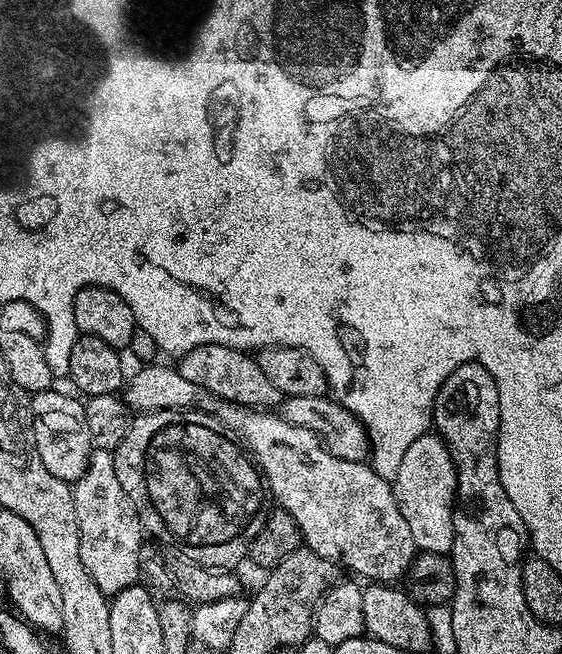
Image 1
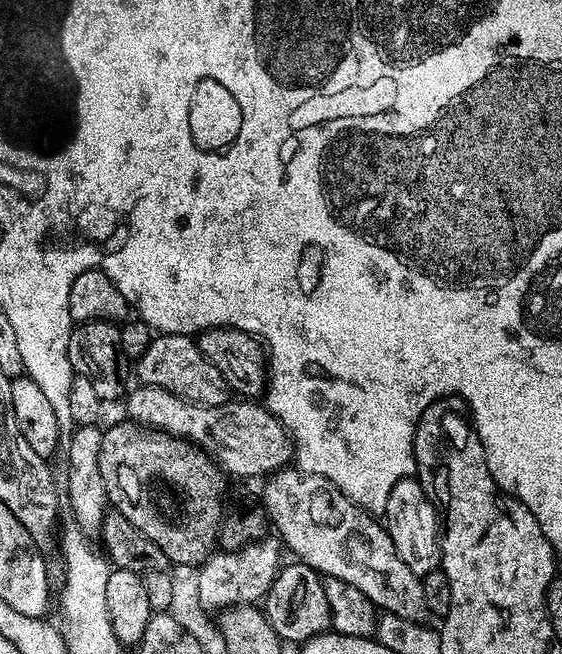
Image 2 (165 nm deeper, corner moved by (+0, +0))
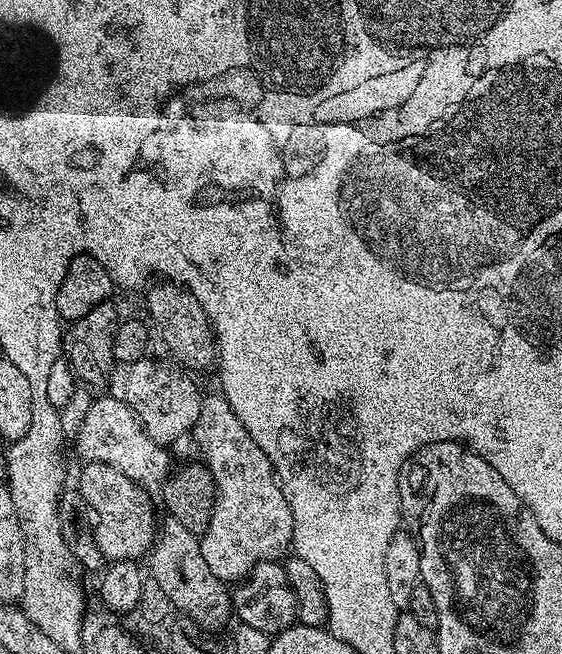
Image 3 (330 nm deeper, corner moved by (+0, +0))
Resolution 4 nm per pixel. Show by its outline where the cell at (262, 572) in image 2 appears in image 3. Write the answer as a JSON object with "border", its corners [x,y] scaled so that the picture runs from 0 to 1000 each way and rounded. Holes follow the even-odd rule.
{"border":[[[395,602],[365,604],[358,610],[356,638],[345,656],[347,667],[349,679],[363,696],[358,697],[361,708],[370,711],[384,739],[384,763],[377,766],[377,784],[367,810],[356,820],[359,853],[367,853],[367,865],[374,865],[374,873],[390,887],[427,890],[440,882],[454,862],[464,862],[468,856],[496,858],[514,843],[523,810],[516,774],[502,755],[498,732],[491,729],[480,700],[466,694],[466,682],[459,682],[452,670],[445,670],[438,651],[423,645],[416,627],[409,627],[409,615],[402,615]]]}

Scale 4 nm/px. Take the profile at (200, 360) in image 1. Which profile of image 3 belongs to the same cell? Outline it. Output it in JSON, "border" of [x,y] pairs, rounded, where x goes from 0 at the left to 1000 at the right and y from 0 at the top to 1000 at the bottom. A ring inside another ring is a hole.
{"border":[[[258,547],[230,557],[208,557],[199,564],[196,602],[224,621],[251,645],[260,664],[276,679],[306,682],[319,667],[343,659],[356,638],[359,599],[349,595],[333,567],[322,566],[311,555]]]}

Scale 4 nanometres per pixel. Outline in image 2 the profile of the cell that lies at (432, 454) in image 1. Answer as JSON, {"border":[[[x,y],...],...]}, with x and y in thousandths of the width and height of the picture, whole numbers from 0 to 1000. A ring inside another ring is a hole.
{"border":[[[738,731],[712,734],[694,749],[694,761],[687,761],[687,774],[680,784],[681,800],[687,803],[694,823],[705,836],[708,853],[737,872],[737,878],[754,882],[762,875],[783,869],[783,821],[786,801],[769,763],[754,754],[747,735]]]}

